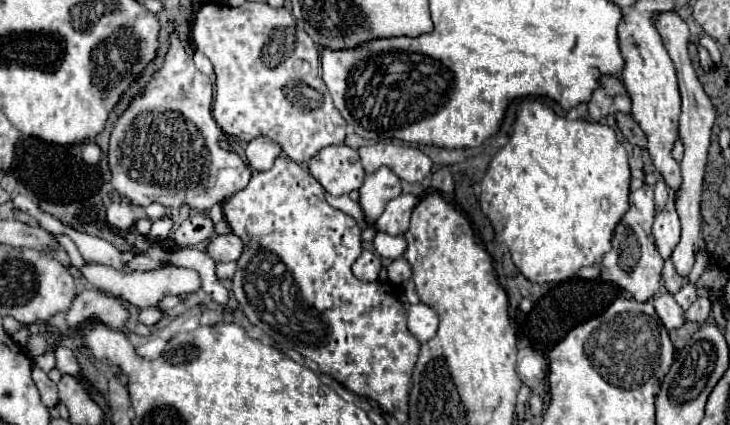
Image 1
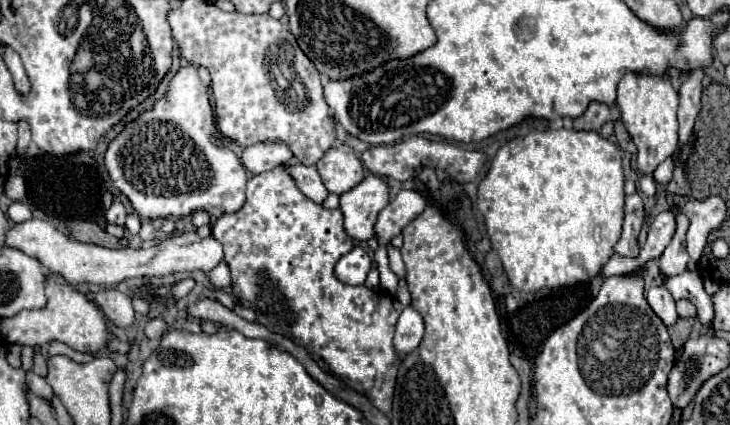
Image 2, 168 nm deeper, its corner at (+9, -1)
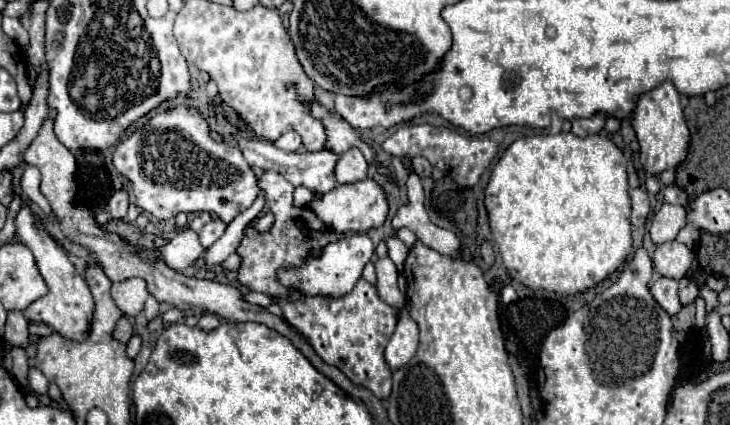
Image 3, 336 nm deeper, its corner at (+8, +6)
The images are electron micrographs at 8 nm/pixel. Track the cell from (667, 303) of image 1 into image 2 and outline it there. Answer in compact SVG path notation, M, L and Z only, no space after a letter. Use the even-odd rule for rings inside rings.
M651 287L647 291L647 303L665 325L673 325L679 319L675 311L675 301L665 287Z

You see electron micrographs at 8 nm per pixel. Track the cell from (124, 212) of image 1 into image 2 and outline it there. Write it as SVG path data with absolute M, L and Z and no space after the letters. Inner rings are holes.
M115 201L111 207L105 211L105 219L107 223L113 223L113 225L125 225L125 217L127 217L127 211L123 207L123 203Z

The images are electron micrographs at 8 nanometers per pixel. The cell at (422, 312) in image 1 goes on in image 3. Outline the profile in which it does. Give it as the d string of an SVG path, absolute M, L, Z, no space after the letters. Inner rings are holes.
M404 308L398 326L384 350L384 360L394 372L416 354L416 348L418 348L418 326L414 324L414 320L410 320L408 310Z

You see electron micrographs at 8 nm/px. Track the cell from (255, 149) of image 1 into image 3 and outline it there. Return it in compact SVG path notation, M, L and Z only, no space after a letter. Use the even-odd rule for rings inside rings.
M286 132L286 134L280 136L274 144L276 144L280 150L294 152L294 150L300 150L300 148L302 148L302 138L300 138L296 132Z

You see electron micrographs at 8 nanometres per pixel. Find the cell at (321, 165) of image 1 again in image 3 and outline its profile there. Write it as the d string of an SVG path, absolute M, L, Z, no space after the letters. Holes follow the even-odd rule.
M350 148L350 152L344 152L336 164L336 180L340 184L352 184L366 178L368 162L364 154L358 148Z

